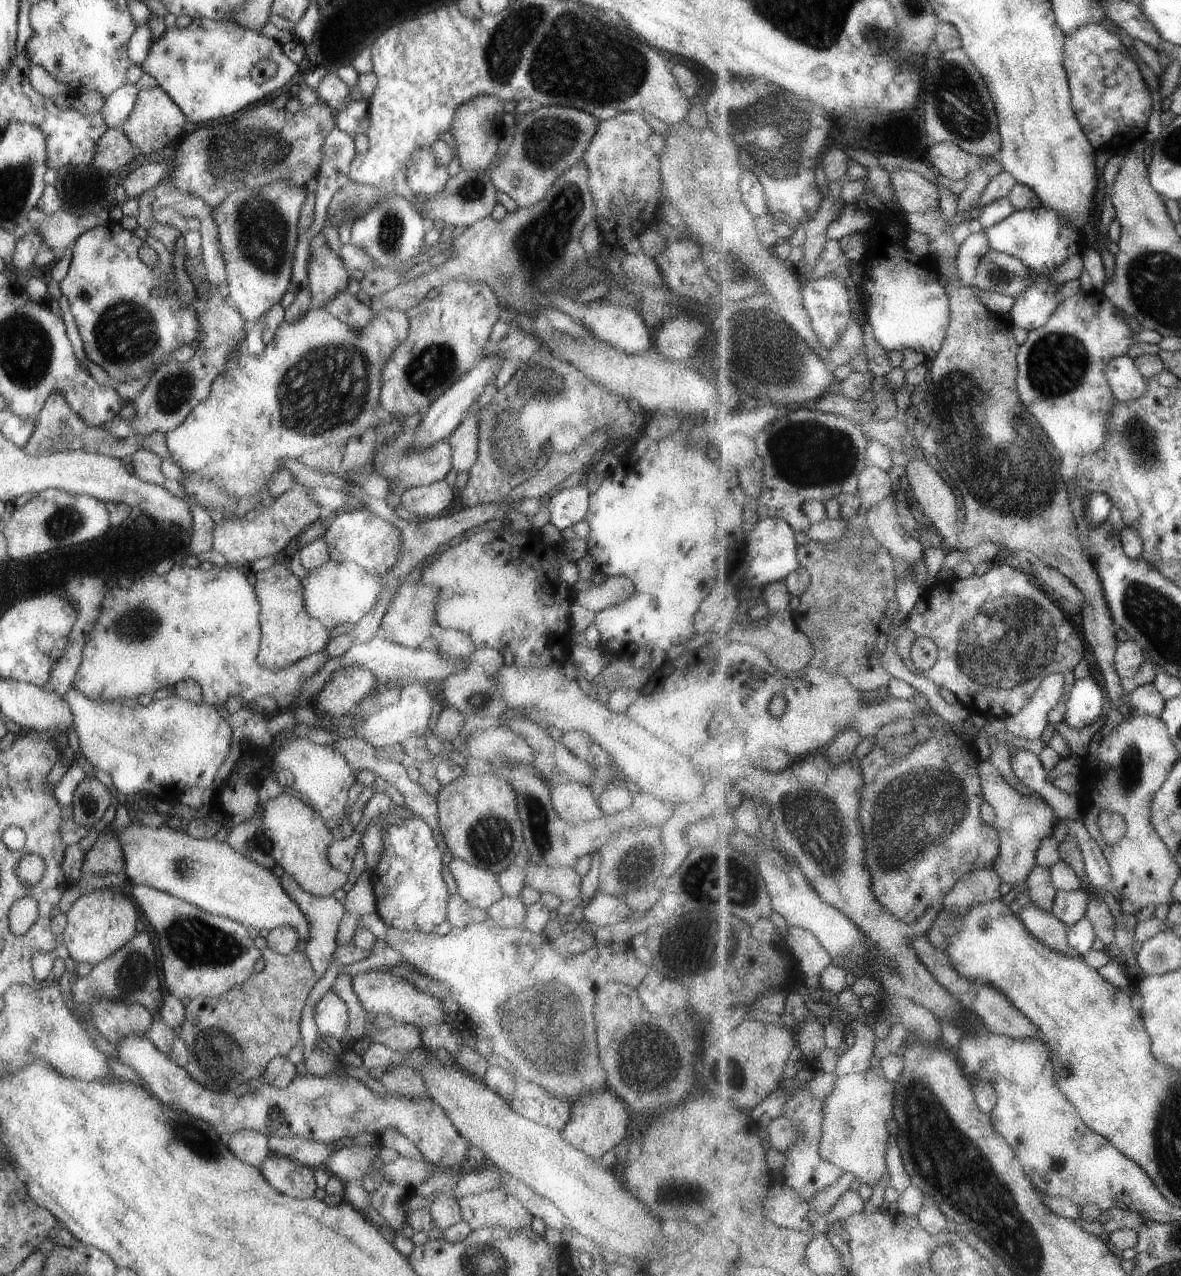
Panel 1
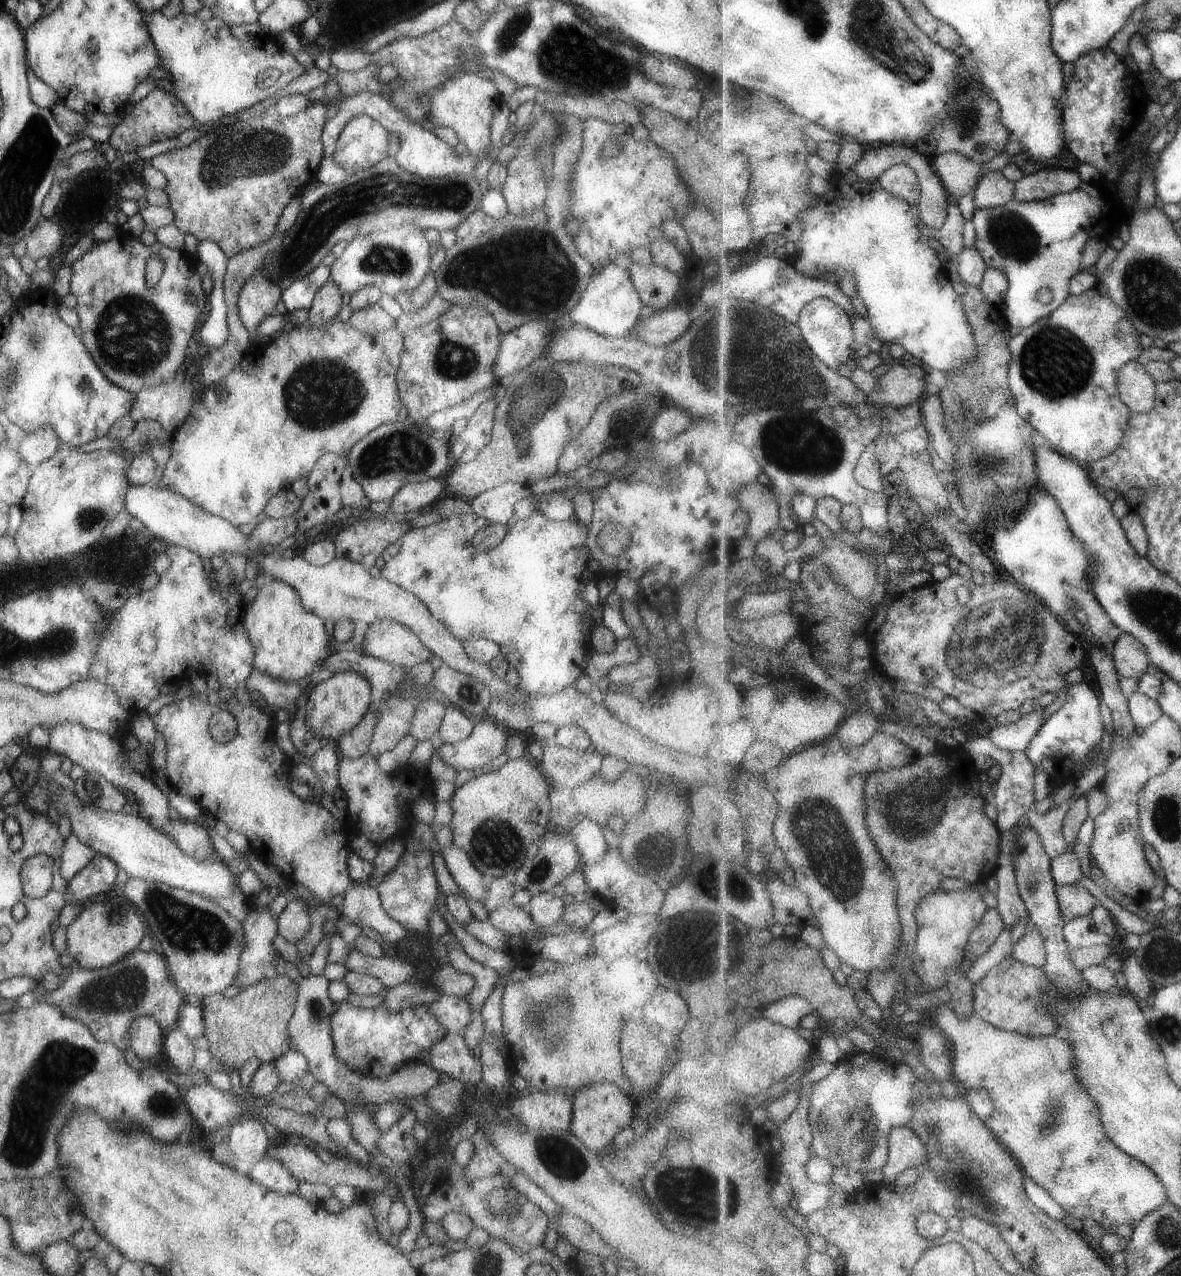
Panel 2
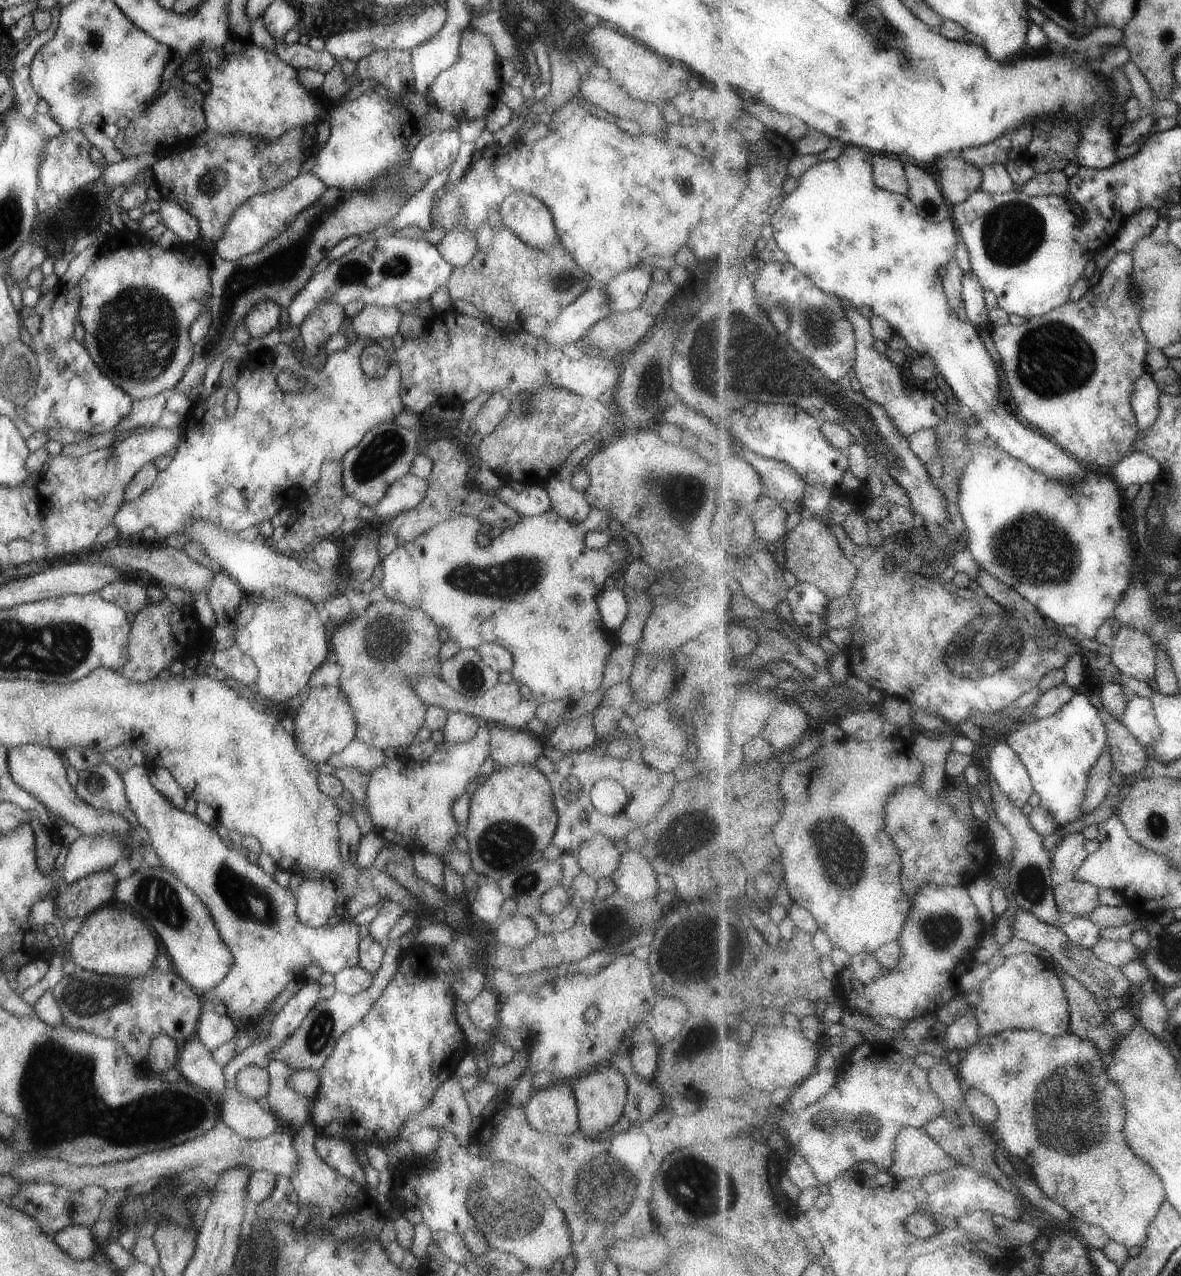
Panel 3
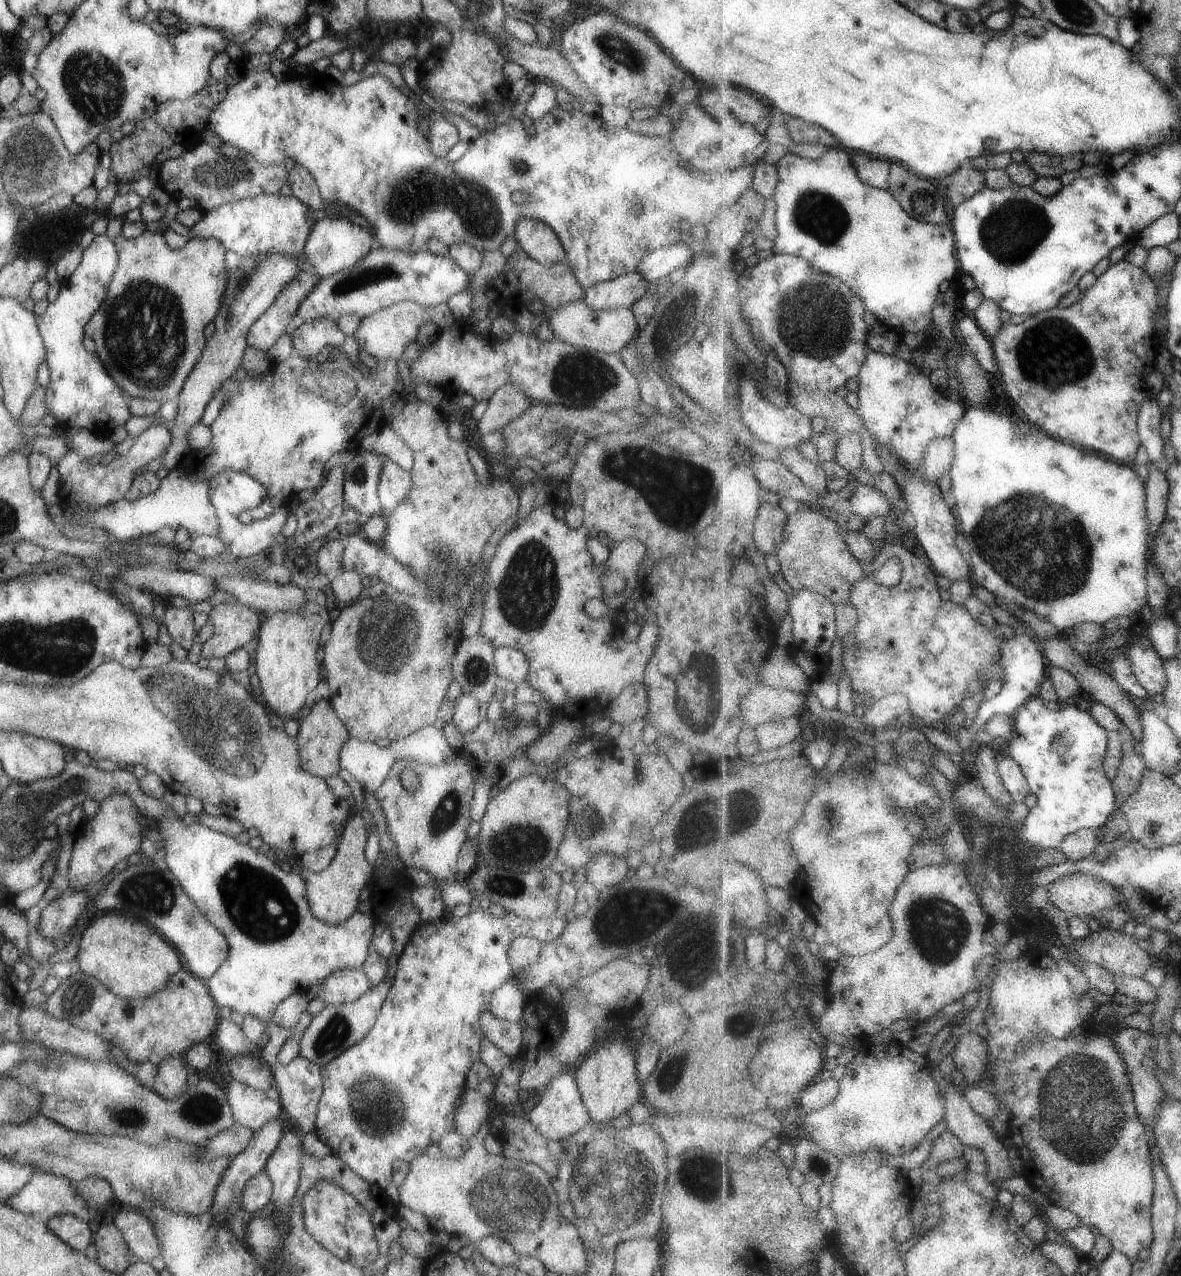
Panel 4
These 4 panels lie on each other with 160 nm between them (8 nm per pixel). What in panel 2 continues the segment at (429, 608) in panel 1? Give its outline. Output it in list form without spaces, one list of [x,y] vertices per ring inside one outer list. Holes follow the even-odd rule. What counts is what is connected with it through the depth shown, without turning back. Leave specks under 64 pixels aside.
[[[386,618],[368,624],[358,649],[370,657],[402,667],[428,661],[432,655],[411,629]]]

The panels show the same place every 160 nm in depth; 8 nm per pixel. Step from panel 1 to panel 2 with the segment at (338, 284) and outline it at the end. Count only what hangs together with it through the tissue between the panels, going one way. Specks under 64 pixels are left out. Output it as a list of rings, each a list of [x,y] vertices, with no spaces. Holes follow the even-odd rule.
[[[331,278],[318,288],[308,308],[307,322],[312,327],[321,327],[338,316],[341,308],[341,294]]]

